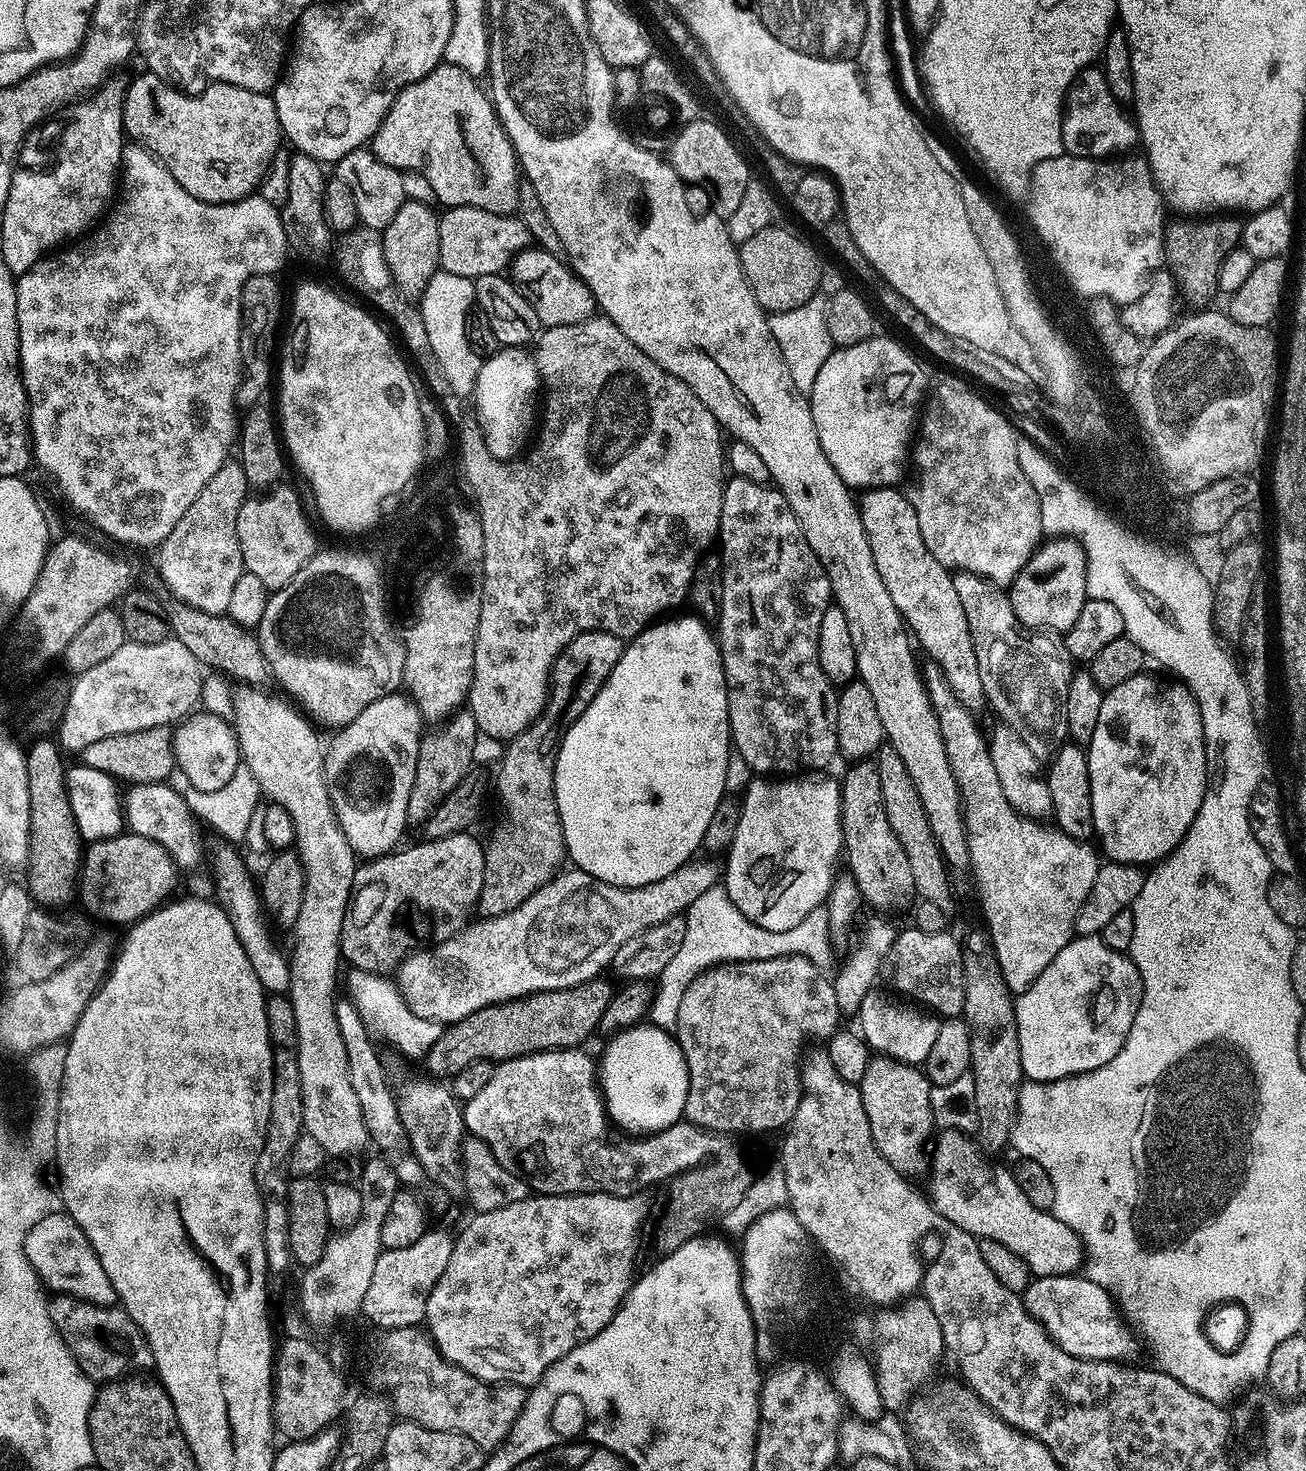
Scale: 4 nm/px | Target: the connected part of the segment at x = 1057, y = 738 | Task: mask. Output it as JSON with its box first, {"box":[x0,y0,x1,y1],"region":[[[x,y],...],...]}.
{"box":[952,570,1074,762],"region":[[[961,570],[952,577],[966,623],[970,626],[980,675],[978,687],[1000,715],[999,719],[1010,725],[1014,734],[1018,734],[1026,747],[1044,762],[1069,739],[1066,698],[1074,673],[1074,659],[1055,635],[1018,622],[1007,591],[988,580],[991,579],[979,572]]]}

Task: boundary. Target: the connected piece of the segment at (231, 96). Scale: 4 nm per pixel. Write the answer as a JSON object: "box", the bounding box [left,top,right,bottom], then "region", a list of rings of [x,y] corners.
{"box":[124,71,274,204],"region":[[[145,71],[124,93],[124,130],[129,141],[151,152],[163,164],[178,186],[200,201],[228,204],[251,195],[262,182],[274,154],[274,109],[271,95],[242,90],[230,83],[213,81],[198,93],[189,94],[168,81]]]}

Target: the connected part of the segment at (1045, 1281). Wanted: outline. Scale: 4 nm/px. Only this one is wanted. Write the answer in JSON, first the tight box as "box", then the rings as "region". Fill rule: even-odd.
{"box":[1022,1275,1136,1362],"region":[[[1087,1275],[1037,1276],[1028,1281],[1028,1289],[1022,1294],[1022,1307],[1045,1328],[1054,1343],[1078,1359],[1124,1362],[1136,1348],[1136,1340],[1132,1337],[1133,1329],[1126,1323],[1116,1301],[1106,1289],[1088,1279]]]}

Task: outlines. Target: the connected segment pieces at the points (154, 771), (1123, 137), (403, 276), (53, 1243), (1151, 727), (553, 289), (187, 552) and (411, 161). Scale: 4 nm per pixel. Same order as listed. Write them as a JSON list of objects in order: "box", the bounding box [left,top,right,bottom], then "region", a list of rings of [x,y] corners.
[{"box":[82,727,174,785],"region":[[[171,727],[151,728],[150,730],[134,730],[130,734],[114,734],[114,738],[102,738],[102,742],[94,742],[82,753],[82,763],[94,770],[102,770],[102,774],[111,776],[116,782],[125,780],[125,785],[159,784],[169,779],[172,768],[174,772],[174,732]]]},{"box":[1062,66,1138,160],"region":[[[1093,66],[1085,68],[1076,81],[1072,83],[1068,90],[1068,95],[1064,98],[1064,117],[1062,118],[1062,142],[1064,151],[1069,156],[1081,156],[1091,160],[1106,160],[1109,158],[1120,158],[1132,147],[1138,144],[1138,129],[1135,119],[1116,101],[1116,96],[1112,93],[1112,88],[1108,85],[1109,77],[1105,75],[1099,67]]]},{"box":[382,199,441,302],"region":[[[405,199],[398,214],[394,214],[394,218],[382,229],[386,266],[390,266],[390,274],[401,296],[406,296],[413,302],[419,301],[432,275],[441,271],[438,254],[440,218],[435,211],[432,213],[432,210],[432,204]]]},{"box":[37,1213,119,1308],"region":[[[67,1213],[48,1215],[39,1222],[37,1272],[42,1284],[53,1293],[76,1296],[92,1305],[103,1308],[115,1307],[119,1301],[117,1290],[103,1269],[101,1260],[86,1238],[85,1232]]]},{"box":[1086,674,1208,866],"region":[[[1141,674],[1134,678],[1126,678],[1122,686],[1114,686],[1103,693],[1102,706],[1099,711],[1098,724],[1094,729],[1093,737],[1086,745],[1088,754],[1088,773],[1090,774],[1090,806],[1094,818],[1095,839],[1100,840],[1099,847],[1104,847],[1103,855],[1109,856],[1111,863],[1116,866],[1155,866],[1166,859],[1182,842],[1182,838],[1190,830],[1190,822],[1198,814],[1202,806],[1202,798],[1208,789],[1208,763],[1204,749],[1204,731],[1202,730],[1202,714],[1198,710],[1198,702],[1187,686],[1179,682],[1159,684],[1149,674]]]},{"box":[506,246,597,328],"region":[[[529,246],[517,252],[510,261],[506,276],[530,302],[541,325],[550,328],[559,324],[574,326],[574,322],[586,322],[597,315],[596,299],[593,298],[592,291],[569,271],[561,257],[550,254],[544,248]]]},{"box":[158,462,250,615],"region":[[[226,462],[202,486],[202,494],[194,498],[190,510],[178,518],[178,526],[158,545],[160,576],[172,596],[186,608],[202,611],[206,615],[227,613],[234,582],[244,571],[242,552],[238,546],[236,519],[238,510],[250,495],[250,485],[239,463]]]},{"box":[370,62,522,216],"region":[[[441,62],[426,78],[406,86],[394,98],[386,118],[372,136],[370,150],[386,166],[405,172],[423,172],[436,200],[448,208],[474,206],[478,210],[490,210],[490,214],[511,216],[520,207],[522,173],[514,146],[496,116],[489,93],[476,84],[479,84],[477,77],[466,74],[466,70]]]}]

